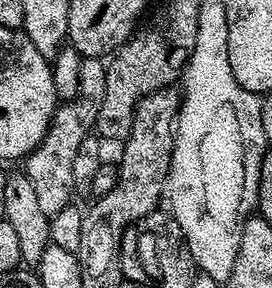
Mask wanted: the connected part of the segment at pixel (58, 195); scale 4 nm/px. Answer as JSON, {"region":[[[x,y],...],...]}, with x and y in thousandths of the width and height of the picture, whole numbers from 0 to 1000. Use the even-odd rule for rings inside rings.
{"region":[[[313,194],[305,205],[316,236],[298,236],[283,333],[232,365],[235,417],[210,413],[199,431],[202,455],[221,455],[235,472],[162,472],[147,503],[103,531],[85,559],[92,569],[81,569],[88,608],[110,618],[110,646],[125,646],[125,674],[140,684],[140,715],[154,726],[154,743],[184,757],[268,705],[265,663],[283,663],[287,653],[272,632],[272,545],[305,479],[349,448],[360,382],[375,382],[375,326],[390,326],[386,212],[360,194]],[[301,285],[338,285],[338,319],[324,340],[309,340],[301,326]]]}

